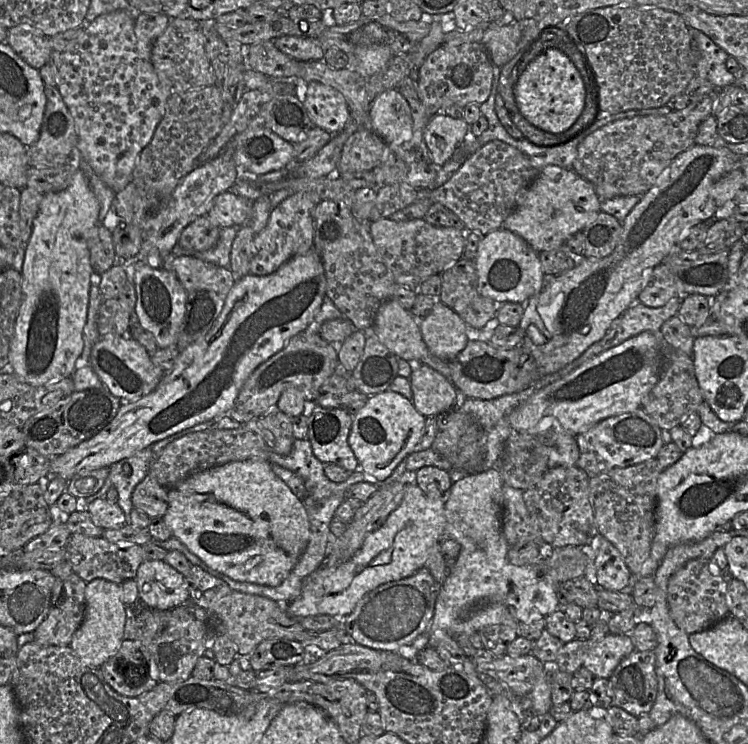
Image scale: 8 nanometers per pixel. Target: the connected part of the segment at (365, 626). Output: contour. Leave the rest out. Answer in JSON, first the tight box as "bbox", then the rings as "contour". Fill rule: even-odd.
{"bbox":[341,567,442,652],"contour":[[[423,567],[409,577],[387,582],[366,593],[353,611],[341,619],[341,626],[350,642],[370,649],[396,652],[402,647],[410,647],[416,638],[429,632],[441,587],[442,584]]]}

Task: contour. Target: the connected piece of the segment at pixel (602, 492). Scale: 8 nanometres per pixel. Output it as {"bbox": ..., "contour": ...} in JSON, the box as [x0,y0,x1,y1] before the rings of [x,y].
{"bbox":[590,458,661,577],"contour":[[[655,458],[590,478],[590,500],[599,534],[619,550],[634,577],[654,576],[659,566],[651,555],[651,546],[655,532],[657,481],[661,471]]]}

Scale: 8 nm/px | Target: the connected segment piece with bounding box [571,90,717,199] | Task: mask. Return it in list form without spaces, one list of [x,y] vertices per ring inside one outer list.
[[[717,90],[691,102],[679,111],[665,115],[636,116],[611,122],[587,135],[578,145],[572,170],[591,183],[601,199],[620,196],[642,197],[656,182],[662,171],[682,152],[695,144],[699,125],[712,115]]]

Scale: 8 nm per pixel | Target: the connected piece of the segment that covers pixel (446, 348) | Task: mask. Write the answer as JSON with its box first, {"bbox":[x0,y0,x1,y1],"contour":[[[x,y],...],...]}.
{"bbox":[418,301,469,362],"contour":[[[440,301],[418,326],[430,353],[446,362],[453,360],[469,341],[467,324]]]}

